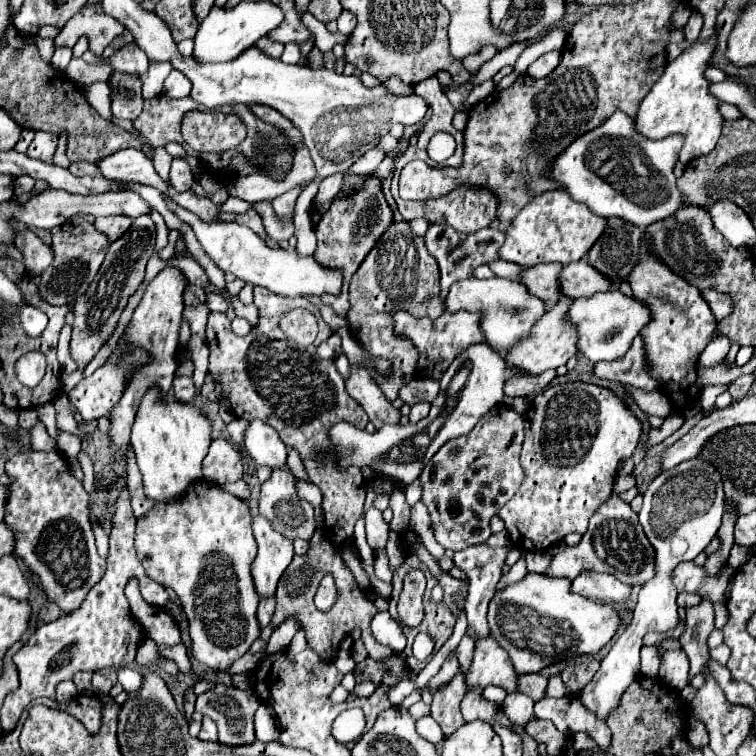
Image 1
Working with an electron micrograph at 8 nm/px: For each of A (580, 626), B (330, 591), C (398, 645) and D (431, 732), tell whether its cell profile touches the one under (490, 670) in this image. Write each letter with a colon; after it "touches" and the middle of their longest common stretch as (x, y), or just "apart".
A: touches (505, 652)
B: apart
C: apart
D: apart

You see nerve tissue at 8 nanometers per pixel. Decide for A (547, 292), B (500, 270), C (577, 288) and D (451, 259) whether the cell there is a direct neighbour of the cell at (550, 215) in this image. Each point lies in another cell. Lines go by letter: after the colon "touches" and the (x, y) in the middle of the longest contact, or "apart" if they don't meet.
A: touches (548, 262)
B: touches (515, 262)
C: touches (574, 261)
D: touches (501, 245)

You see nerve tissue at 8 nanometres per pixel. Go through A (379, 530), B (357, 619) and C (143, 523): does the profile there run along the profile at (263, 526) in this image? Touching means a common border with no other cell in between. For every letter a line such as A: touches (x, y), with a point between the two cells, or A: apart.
A: apart
B: touches (281, 575)
C: touches (253, 559)

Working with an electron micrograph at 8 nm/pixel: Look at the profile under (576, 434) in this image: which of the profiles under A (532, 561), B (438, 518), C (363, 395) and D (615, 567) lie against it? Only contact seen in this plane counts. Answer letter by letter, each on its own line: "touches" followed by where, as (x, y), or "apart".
A: touches (537, 550)
B: touches (519, 485)
C: apart
D: touches (595, 510)

